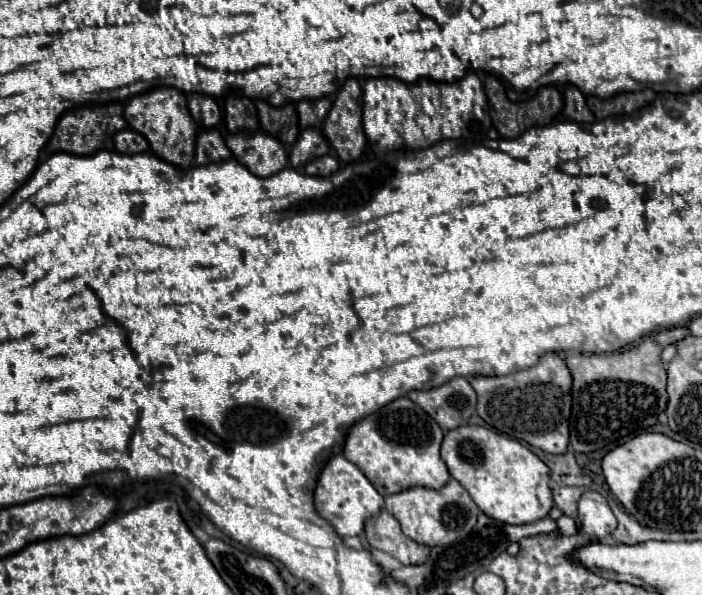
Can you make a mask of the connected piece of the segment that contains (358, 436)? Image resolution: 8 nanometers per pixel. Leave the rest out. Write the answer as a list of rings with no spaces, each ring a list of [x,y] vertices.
[[[403,396],[357,422],[347,436],[343,456],[361,468],[381,496],[397,494],[415,486],[437,490],[451,478],[439,456],[441,440],[443,432],[439,424],[425,410]]]

